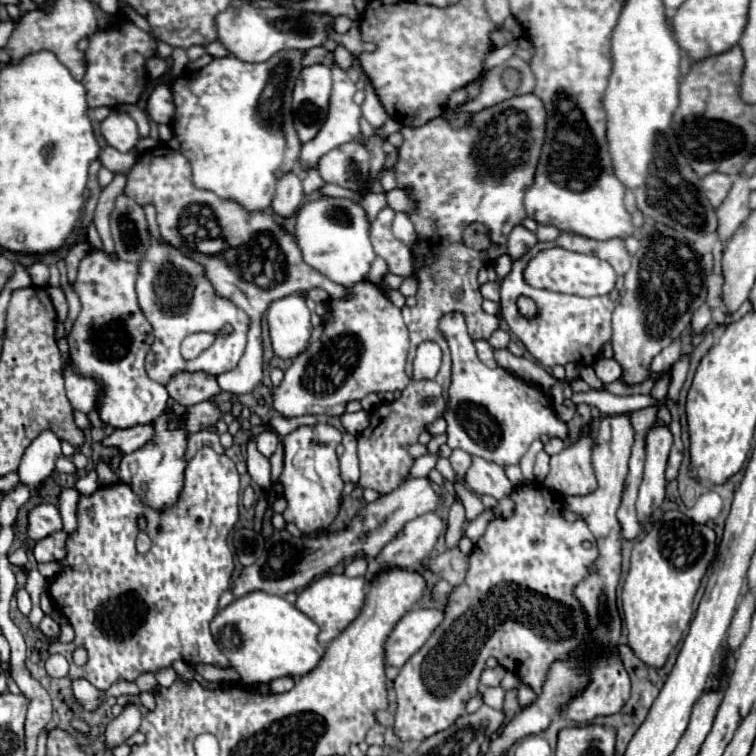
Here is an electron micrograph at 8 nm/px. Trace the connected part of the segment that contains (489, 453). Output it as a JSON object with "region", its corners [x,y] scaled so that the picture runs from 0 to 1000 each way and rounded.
{"region":[[[595,414],[582,422],[582,438],[587,440],[598,467],[598,499],[593,512],[593,533],[585,552],[593,560],[593,591],[611,594],[622,602],[640,604],[659,615],[685,612],[698,597],[704,583],[714,575],[751,578],[751,560],[746,560],[730,541],[722,522],[704,507],[696,507],[675,491],[646,485],[635,478],[627,451],[616,438],[614,417]]]}

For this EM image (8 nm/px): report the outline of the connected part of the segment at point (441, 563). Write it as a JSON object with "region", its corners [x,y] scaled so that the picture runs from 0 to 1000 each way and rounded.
{"region":[[[590,726],[585,734],[574,739],[563,739],[561,750],[566,755],[579,758],[585,766],[590,766],[595,774],[608,774],[619,755],[619,734],[608,731],[608,726]]]}

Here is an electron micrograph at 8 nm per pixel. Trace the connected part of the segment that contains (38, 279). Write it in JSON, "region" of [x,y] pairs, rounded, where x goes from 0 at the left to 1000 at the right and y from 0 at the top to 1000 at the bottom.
{"region":[[[48,345],[48,348],[37,351],[34,358],[37,358],[37,364],[42,366],[42,374],[45,374],[45,377],[61,380],[61,374],[63,374],[63,353],[61,353],[61,348]]]}

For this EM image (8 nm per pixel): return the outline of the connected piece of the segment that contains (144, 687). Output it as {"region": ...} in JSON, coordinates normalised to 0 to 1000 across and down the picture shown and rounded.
{"region":[[[193,890],[183,896],[183,898],[180,898],[180,905],[187,915],[197,917],[205,917],[205,911],[209,907],[205,894],[200,890]]]}

